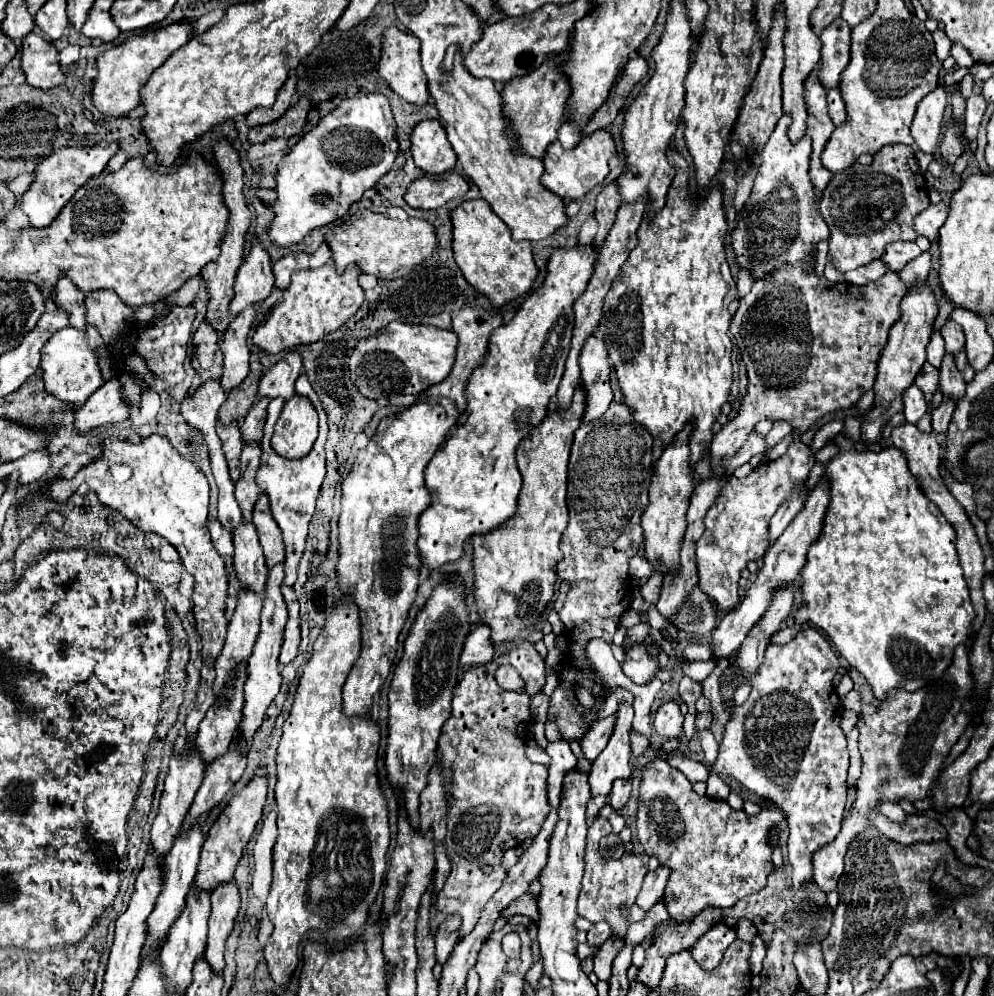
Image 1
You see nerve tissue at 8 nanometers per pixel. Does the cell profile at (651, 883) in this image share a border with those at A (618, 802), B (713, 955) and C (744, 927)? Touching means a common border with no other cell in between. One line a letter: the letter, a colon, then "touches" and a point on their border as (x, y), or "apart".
A: apart
B: apart
C: apart

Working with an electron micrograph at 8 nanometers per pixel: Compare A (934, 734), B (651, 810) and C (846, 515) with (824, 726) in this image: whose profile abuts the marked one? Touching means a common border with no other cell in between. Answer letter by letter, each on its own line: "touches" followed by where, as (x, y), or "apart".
A: touches (824, 847)
B: touches (779, 809)
C: touches (830, 643)

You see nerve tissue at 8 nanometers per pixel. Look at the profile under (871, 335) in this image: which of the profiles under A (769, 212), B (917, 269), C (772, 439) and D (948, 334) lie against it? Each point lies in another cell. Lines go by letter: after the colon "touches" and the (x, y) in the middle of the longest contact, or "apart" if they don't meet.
A: touches (785, 264)
B: touches (903, 281)
C: touches (786, 424)
D: apart

